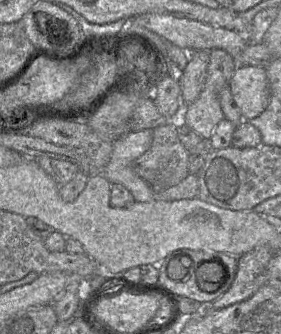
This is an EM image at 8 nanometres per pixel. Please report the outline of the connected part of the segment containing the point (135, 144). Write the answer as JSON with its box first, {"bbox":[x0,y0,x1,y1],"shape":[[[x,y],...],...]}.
{"bbox":[103,129,154,202],"shape":[[[151,129],[127,131],[113,141],[110,160],[103,169],[103,176],[112,184],[121,184],[127,188],[136,202],[154,199],[153,189],[132,168],[133,161],[150,148],[152,139]]]}

